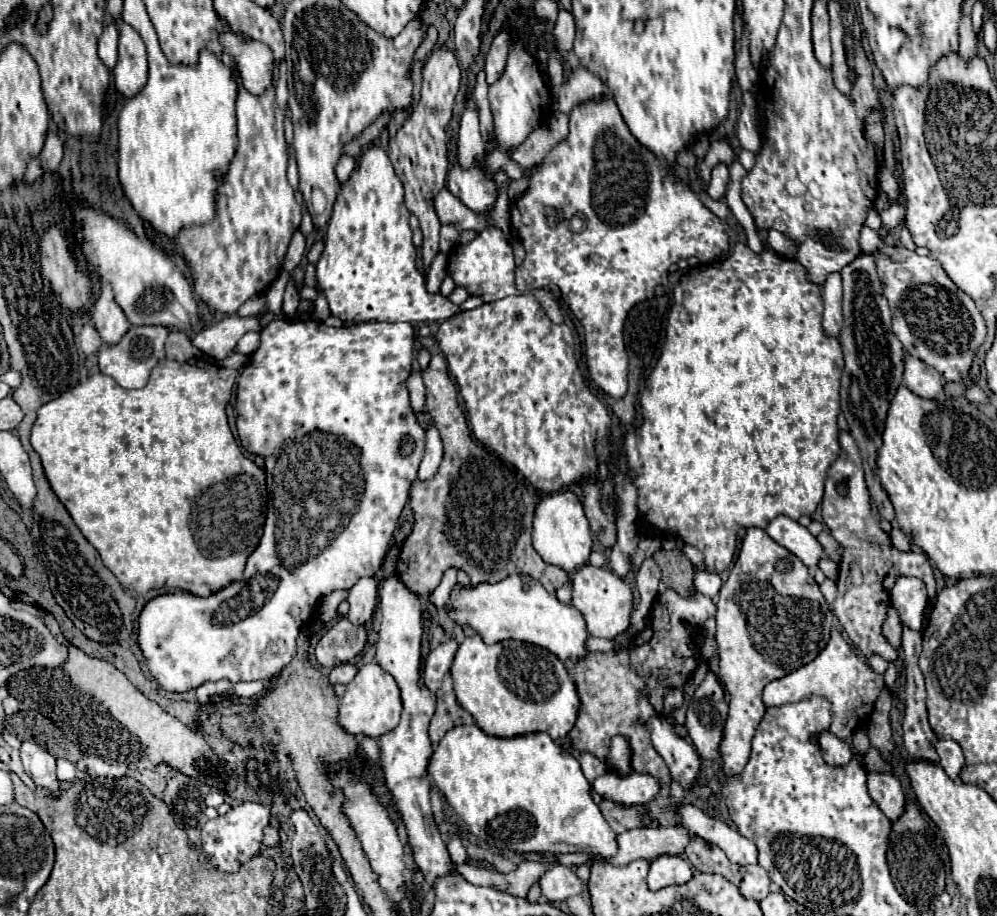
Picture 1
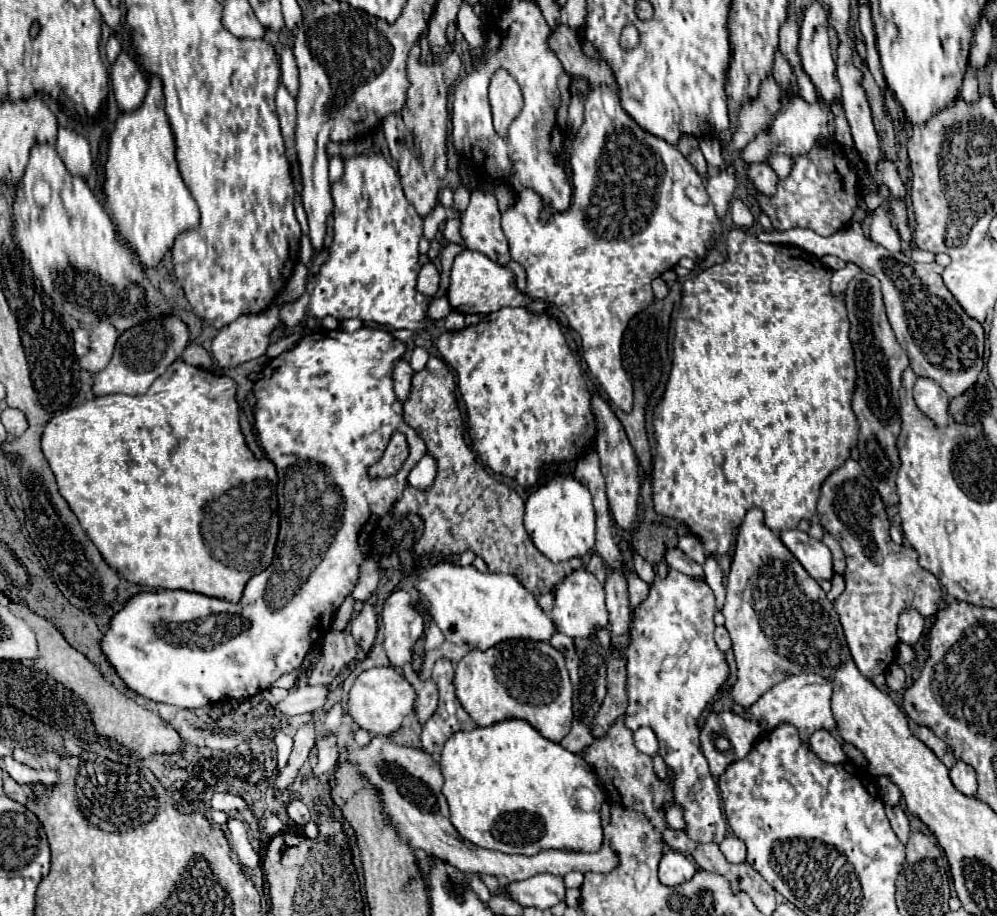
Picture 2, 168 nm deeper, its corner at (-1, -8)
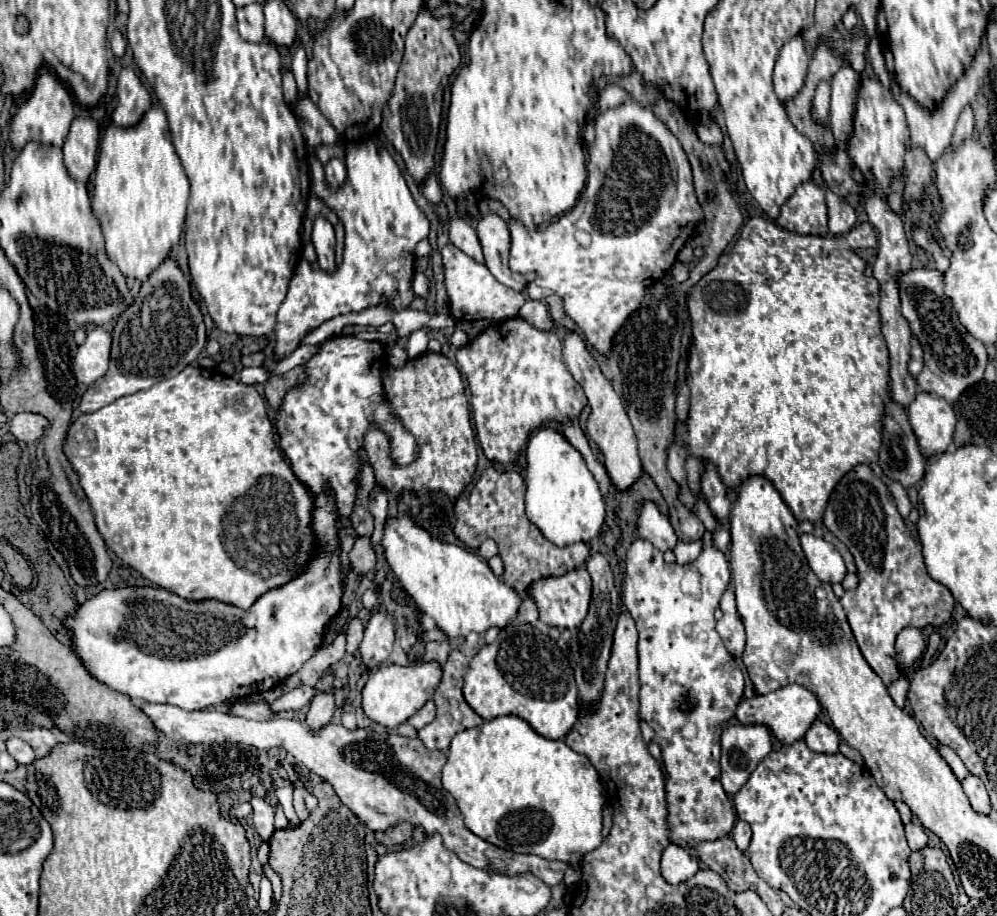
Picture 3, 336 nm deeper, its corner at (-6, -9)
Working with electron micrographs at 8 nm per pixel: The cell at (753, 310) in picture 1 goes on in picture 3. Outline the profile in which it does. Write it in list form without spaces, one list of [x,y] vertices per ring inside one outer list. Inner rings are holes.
[[[751,217],[739,231],[739,237],[735,241],[735,247],[721,255],[719,265],[709,271],[691,291],[689,295],[689,315],[691,315],[691,341],[693,347],[689,351],[689,363],[687,363],[687,385],[689,385],[689,415],[687,421],[681,423],[677,421],[675,425],[675,435],[667,451],[667,469],[675,483],[679,485],[679,499],[681,503],[695,513],[695,503],[697,497],[693,495],[689,483],[687,483],[687,473],[683,469],[683,461],[687,457],[697,457],[701,459],[703,467],[709,463],[717,469],[727,493],[737,491],[741,483],[747,477],[761,475],[769,479],[775,489],[781,493],[785,505],[791,509],[793,517],[801,521],[819,521],[823,517],[827,499],[833,491],[833,487],[839,483],[839,479],[855,465],[859,463],[873,463],[877,461],[877,449],[881,443],[881,415],[883,415],[883,405],[889,399],[887,393],[887,383],[889,383],[889,353],[885,339],[881,335],[881,323],[879,323],[879,285],[877,279],[865,277],[865,263],[851,253],[853,247],[875,247],[877,245],[877,233],[869,223],[861,223],[859,227],[853,227],[845,237],[815,237],[815,235],[799,235],[785,231],[777,227],[777,223],[767,221],[765,217]]]

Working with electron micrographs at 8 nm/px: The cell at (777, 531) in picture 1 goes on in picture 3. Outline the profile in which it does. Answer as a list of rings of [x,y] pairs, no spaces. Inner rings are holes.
[[[801,533],[799,541],[809,567],[823,583],[839,583],[845,577],[845,563],[831,543],[809,533]]]

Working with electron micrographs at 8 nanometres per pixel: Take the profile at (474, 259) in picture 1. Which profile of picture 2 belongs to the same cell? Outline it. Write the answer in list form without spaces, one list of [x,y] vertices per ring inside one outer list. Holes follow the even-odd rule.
[[[464,248],[452,264],[450,270],[450,286],[448,286],[448,302],[452,310],[460,314],[490,314],[506,306],[526,306],[530,298],[516,288],[516,278],[510,268],[498,266],[488,256]]]

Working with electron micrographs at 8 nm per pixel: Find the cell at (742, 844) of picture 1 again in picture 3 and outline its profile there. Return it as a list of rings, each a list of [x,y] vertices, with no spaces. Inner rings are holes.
[[[737,821],[737,825],[733,827],[733,841],[739,851],[747,851],[747,847],[751,843],[751,829],[745,821]]]

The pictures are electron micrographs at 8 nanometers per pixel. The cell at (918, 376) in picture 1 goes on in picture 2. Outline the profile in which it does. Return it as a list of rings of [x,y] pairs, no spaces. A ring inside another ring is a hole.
[[[918,378],[914,384],[914,400],[916,406],[920,408],[920,412],[930,418],[938,428],[948,424],[948,394],[944,394],[944,390],[940,386],[936,386],[936,382],[928,380],[928,378]]]

